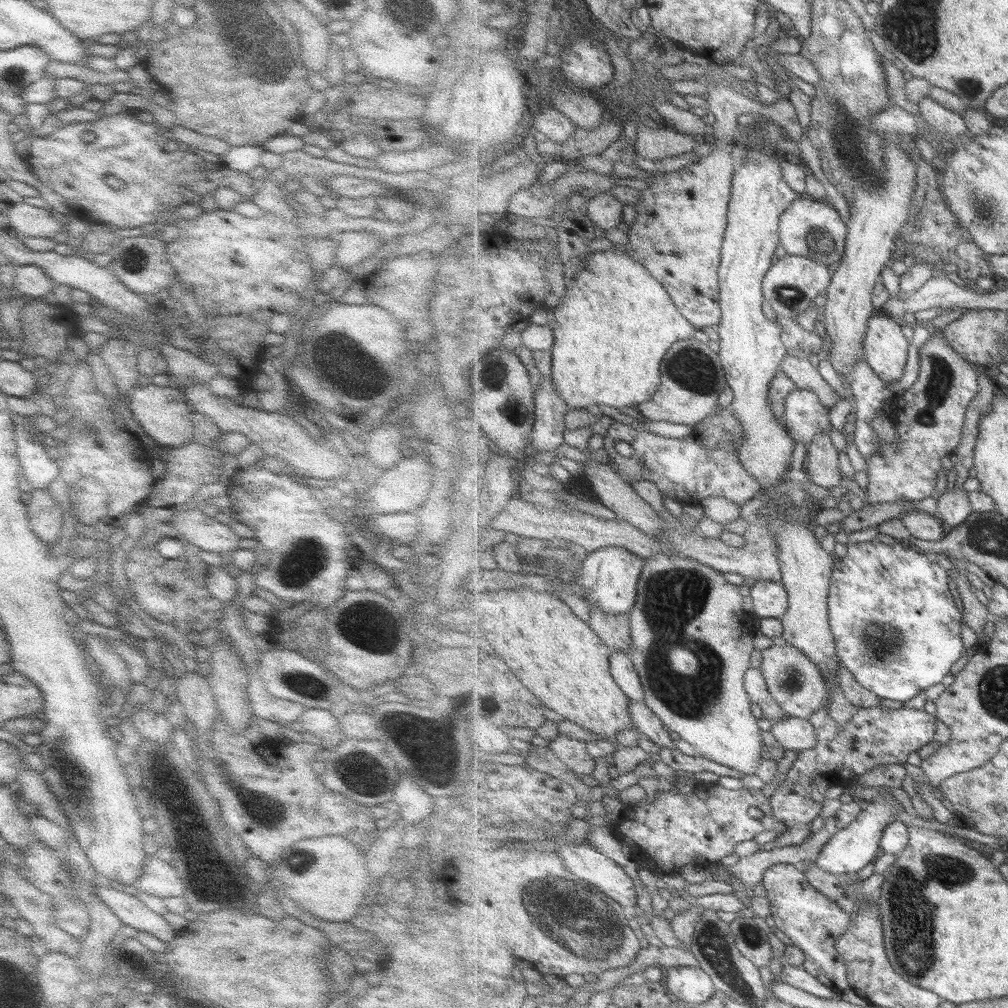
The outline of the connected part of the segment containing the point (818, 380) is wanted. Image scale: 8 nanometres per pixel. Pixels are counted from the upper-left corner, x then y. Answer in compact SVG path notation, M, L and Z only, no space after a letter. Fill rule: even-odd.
M788 354L780 364L780 370L792 378L798 388L818 394L821 402L827 408L833 406L840 399L835 390L823 380L817 367L814 368L807 358L797 358Z

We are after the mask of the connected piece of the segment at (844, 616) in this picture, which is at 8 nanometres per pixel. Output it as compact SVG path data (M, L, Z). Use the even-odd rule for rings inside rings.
M872 541L859 544L847 544L848 552L845 557L840 558L836 562L832 573L832 586L828 596L828 611L829 622L832 628L832 634L836 639L836 653L853 676L865 687L867 690L875 693L880 698L889 698L889 700L897 700L897 702L907 702L913 700L915 696L921 694L921 690L925 692L927 688L943 682L943 678L949 675L953 666L959 662L959 658L965 652L963 646L963 638L961 638L961 628L963 628L963 616L959 606L951 596L951 578L949 572L941 566L941 564L932 562L927 555L920 551L905 547L897 542L895 545L885 544L880 541Z

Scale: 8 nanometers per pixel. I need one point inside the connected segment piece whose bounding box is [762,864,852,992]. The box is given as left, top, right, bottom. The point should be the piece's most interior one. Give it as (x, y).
(813, 922)

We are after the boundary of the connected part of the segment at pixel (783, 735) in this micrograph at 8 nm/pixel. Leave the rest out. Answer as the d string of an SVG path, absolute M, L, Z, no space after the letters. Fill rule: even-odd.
M787 717L772 724L770 731L785 750L804 751L817 744L816 727L809 720Z

